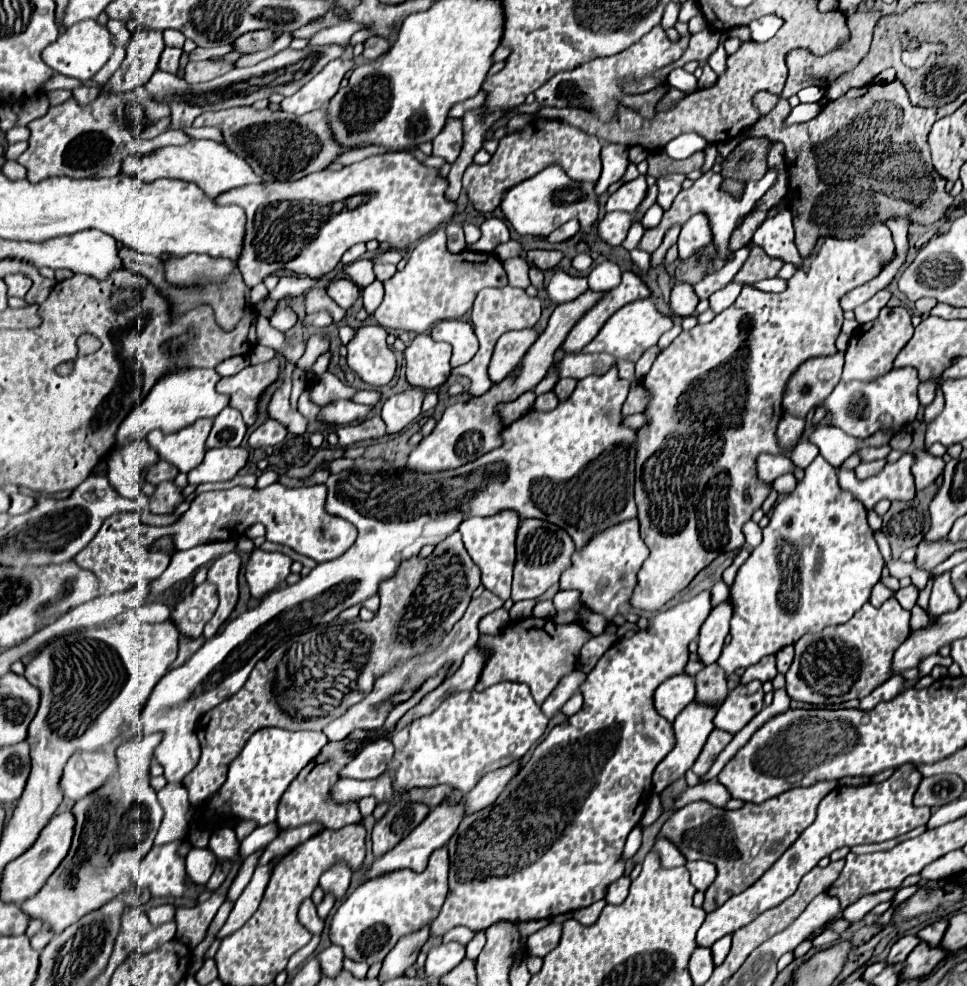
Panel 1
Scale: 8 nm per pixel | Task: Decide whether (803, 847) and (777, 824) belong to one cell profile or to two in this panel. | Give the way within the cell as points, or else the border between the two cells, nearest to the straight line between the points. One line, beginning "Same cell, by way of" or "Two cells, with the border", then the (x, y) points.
Two cells, with the border (758, 880), (777, 860), (777, 857), (780, 857), (798, 839), (798, 836), (814, 822), (818, 806), (822, 798), (825, 798), (827, 795)

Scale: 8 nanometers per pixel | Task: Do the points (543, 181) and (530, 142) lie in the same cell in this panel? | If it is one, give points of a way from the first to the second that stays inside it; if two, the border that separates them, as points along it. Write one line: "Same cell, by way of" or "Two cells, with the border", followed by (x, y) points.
Two cells, with the border (499, 206), (503, 193), (508, 188), (528, 178), (532, 178), (532, 176), (545, 170), (548, 166), (560, 166), (573, 181), (595, 183)

